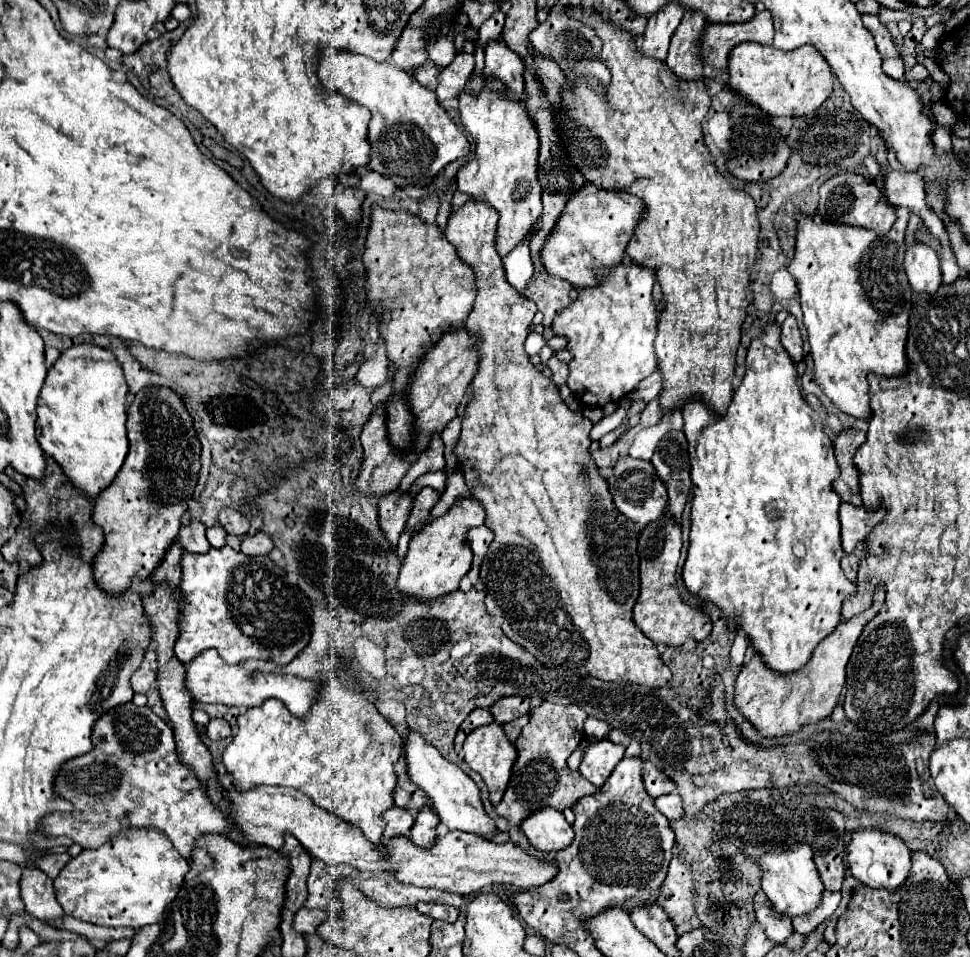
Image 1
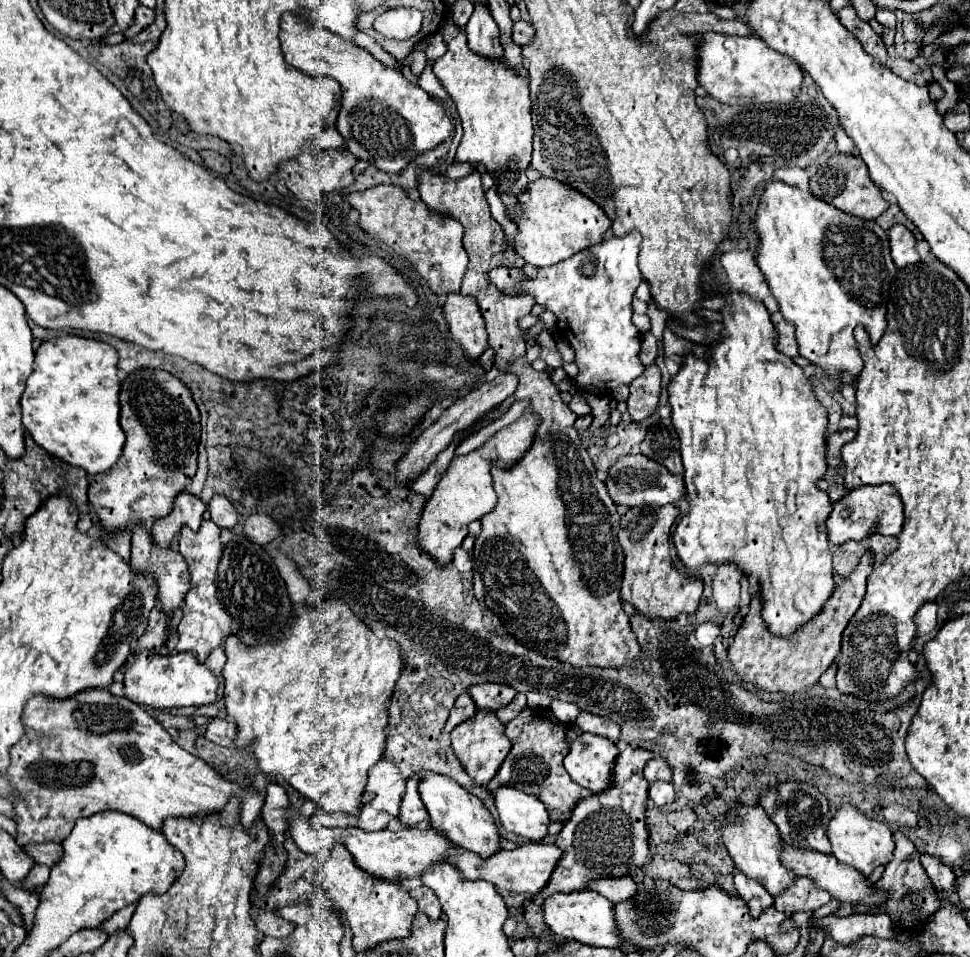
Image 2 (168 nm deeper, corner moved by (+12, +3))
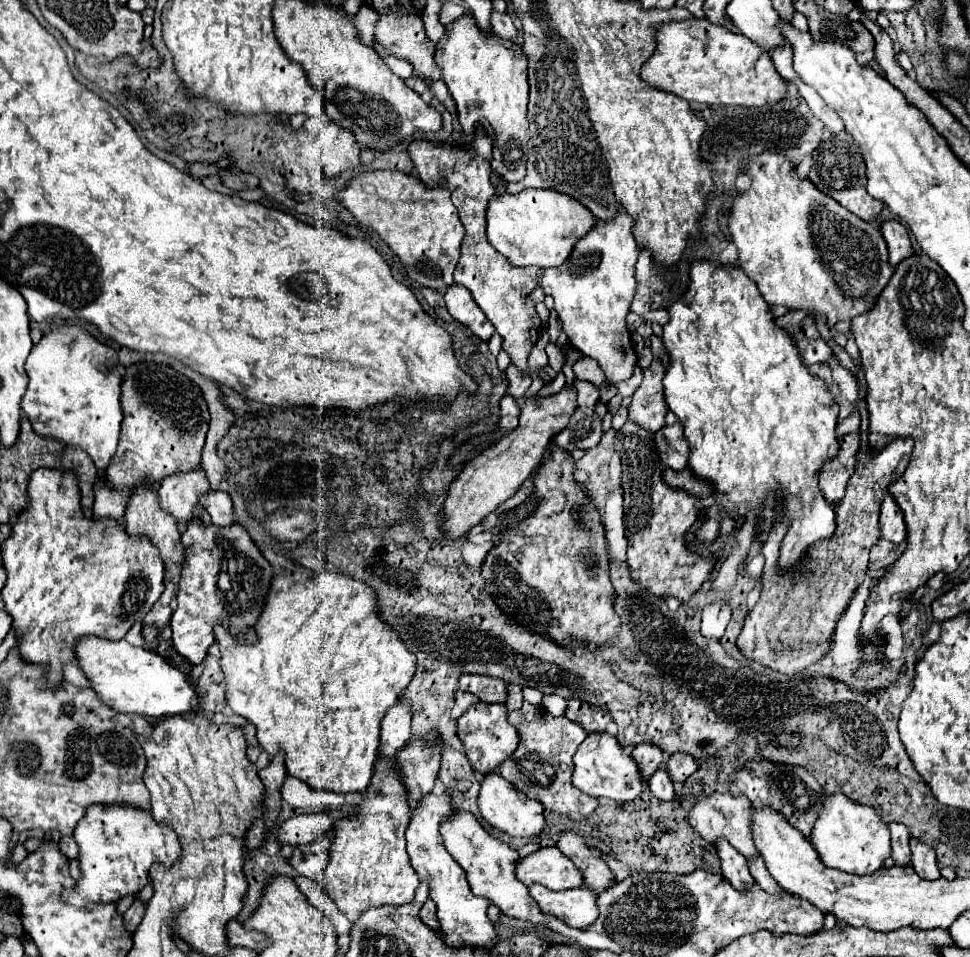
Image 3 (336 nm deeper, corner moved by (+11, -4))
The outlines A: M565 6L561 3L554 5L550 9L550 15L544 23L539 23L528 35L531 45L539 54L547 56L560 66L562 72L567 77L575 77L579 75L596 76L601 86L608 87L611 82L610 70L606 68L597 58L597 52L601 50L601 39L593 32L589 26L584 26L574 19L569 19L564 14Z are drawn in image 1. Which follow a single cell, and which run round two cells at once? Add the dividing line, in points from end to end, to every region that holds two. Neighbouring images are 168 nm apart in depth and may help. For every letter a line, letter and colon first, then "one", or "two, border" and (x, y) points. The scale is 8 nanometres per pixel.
A: one

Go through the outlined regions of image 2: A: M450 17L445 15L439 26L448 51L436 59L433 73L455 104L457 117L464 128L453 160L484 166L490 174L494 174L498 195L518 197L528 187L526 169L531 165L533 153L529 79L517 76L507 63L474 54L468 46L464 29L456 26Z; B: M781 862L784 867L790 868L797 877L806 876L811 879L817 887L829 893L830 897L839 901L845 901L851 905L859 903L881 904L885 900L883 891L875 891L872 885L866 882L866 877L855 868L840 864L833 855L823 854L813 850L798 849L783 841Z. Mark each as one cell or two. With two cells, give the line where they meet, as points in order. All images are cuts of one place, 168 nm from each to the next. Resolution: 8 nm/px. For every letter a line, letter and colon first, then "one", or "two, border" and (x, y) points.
A: one
B: one

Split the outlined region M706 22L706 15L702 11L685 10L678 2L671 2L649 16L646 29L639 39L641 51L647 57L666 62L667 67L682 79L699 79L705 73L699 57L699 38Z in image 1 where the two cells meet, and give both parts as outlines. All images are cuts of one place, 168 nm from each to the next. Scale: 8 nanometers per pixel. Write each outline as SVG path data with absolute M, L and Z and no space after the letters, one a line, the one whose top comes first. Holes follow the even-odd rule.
M671 2L655 15L650 15L646 29L639 39L641 51L647 57L665 62L670 41L676 28L680 26L685 9L678 2Z
M685 10L680 26L670 41L665 62L682 79L699 79L705 69L699 57L699 38L707 22L700 10Z

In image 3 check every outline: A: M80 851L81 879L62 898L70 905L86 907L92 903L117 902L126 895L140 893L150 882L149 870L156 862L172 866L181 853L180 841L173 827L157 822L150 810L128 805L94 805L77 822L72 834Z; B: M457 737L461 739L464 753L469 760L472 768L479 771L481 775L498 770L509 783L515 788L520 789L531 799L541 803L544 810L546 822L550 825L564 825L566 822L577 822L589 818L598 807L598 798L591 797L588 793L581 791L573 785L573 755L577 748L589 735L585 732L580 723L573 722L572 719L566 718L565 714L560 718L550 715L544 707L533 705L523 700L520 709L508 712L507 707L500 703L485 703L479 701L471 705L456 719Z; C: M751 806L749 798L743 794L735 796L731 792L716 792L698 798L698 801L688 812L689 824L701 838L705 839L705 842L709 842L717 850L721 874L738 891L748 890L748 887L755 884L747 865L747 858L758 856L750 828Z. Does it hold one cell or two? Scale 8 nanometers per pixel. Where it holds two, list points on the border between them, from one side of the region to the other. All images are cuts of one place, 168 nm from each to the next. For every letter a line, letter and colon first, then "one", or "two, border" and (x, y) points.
A: one
B: two, border (508, 712), (507, 720), (516, 729), (519, 739), (514, 751), (498, 766), (498, 769)
C: two, border (711, 844), (719, 837), (723, 837), (746, 858)

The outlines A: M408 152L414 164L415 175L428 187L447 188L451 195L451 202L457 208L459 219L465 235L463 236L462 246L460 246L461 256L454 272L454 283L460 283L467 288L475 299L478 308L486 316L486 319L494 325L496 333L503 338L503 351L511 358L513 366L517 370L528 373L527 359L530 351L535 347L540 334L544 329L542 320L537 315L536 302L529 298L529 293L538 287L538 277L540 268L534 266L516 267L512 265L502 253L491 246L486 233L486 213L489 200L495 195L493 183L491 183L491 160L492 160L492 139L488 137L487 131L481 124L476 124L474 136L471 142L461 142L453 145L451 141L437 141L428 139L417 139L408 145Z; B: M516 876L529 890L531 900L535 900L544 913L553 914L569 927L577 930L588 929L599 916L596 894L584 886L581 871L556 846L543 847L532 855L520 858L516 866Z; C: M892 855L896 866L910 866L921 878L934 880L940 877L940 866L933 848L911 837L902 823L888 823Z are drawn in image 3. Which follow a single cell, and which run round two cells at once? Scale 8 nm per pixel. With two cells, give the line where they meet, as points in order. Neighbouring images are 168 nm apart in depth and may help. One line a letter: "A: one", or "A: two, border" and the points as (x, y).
A: one
B: two, border (583, 886), (553, 890), (543, 884), (533, 883), (528, 888)
C: two, border (912, 838), (908, 842), (910, 865)

